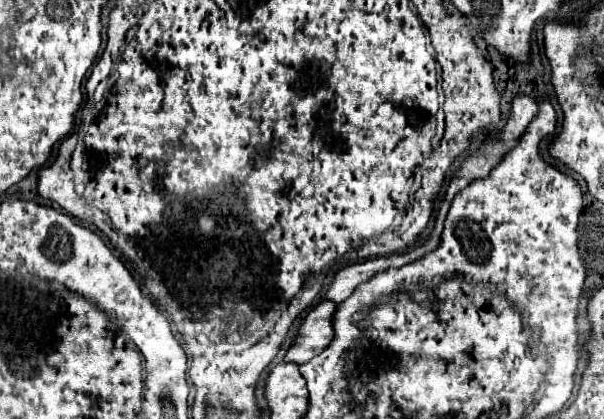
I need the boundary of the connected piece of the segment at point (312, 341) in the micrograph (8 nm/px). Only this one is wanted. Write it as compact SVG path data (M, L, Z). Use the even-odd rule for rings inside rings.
M331 302L317 304L303 318L299 332L297 332L291 348L287 350L283 362L303 364L307 360L311 360L313 356L321 354L333 338L333 330L331 330L331 322L329 322L333 312L335 312L335 306L331 306Z

